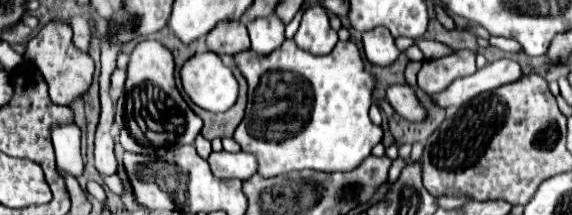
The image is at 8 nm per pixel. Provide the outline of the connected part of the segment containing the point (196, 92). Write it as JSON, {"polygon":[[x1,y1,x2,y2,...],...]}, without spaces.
{"polygon":[[196,52,180,68,184,92,204,110,226,112,238,96,238,82,216,52]]}

